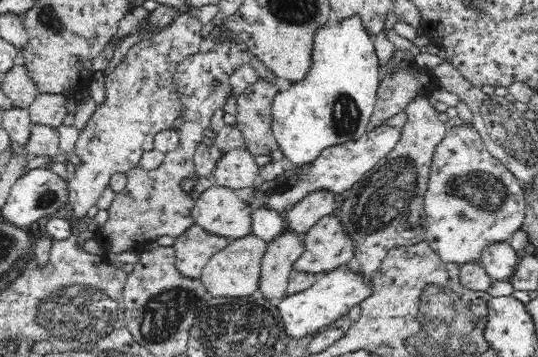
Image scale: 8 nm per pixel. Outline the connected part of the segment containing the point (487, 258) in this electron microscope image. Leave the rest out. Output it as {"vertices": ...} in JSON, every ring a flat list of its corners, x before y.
{"vertices":[[510,241,492,243,486,247,478,264,495,281,511,279,515,273,515,267,521,261,521,253,512,247]]}

